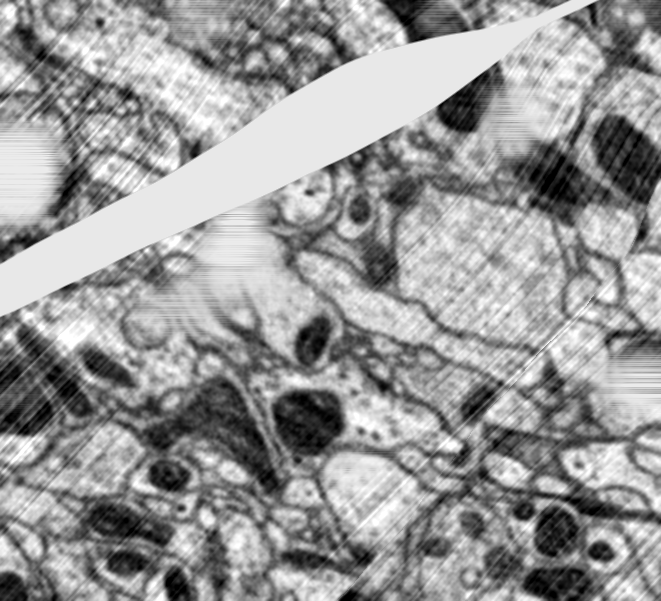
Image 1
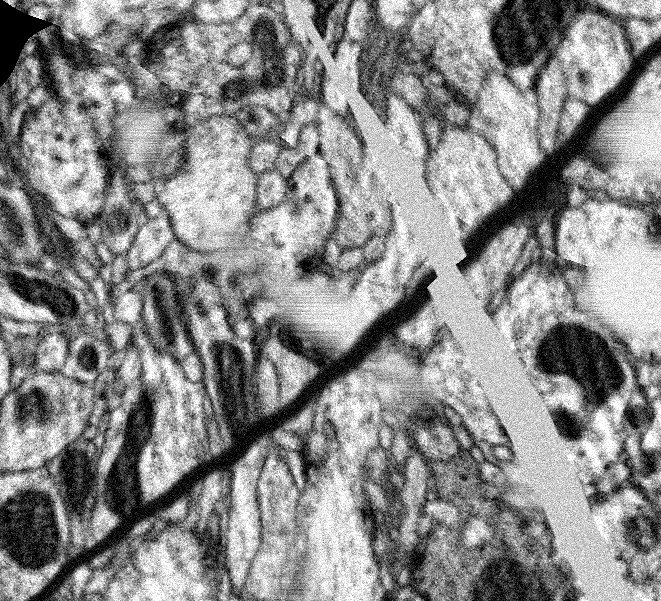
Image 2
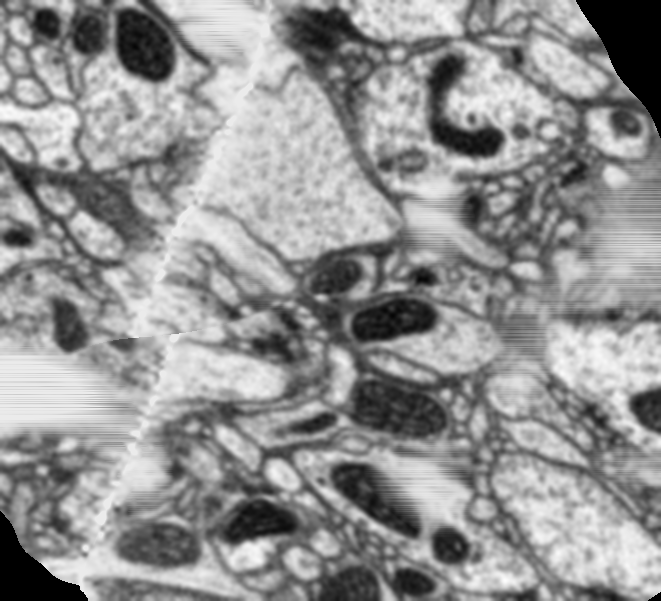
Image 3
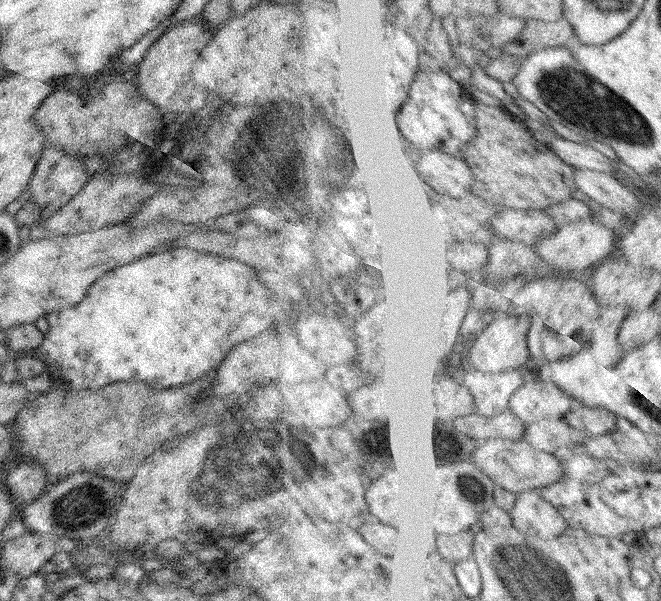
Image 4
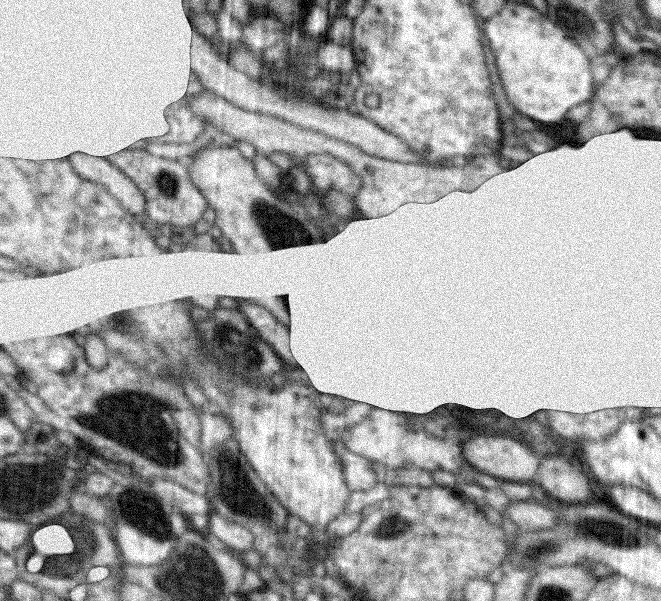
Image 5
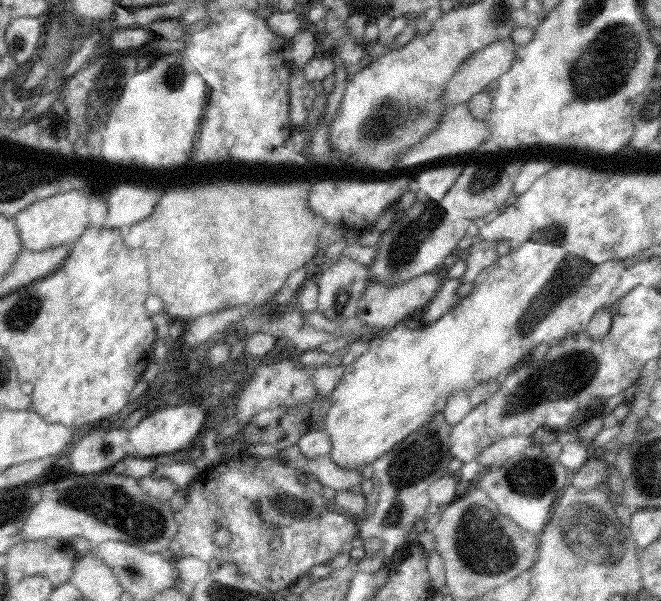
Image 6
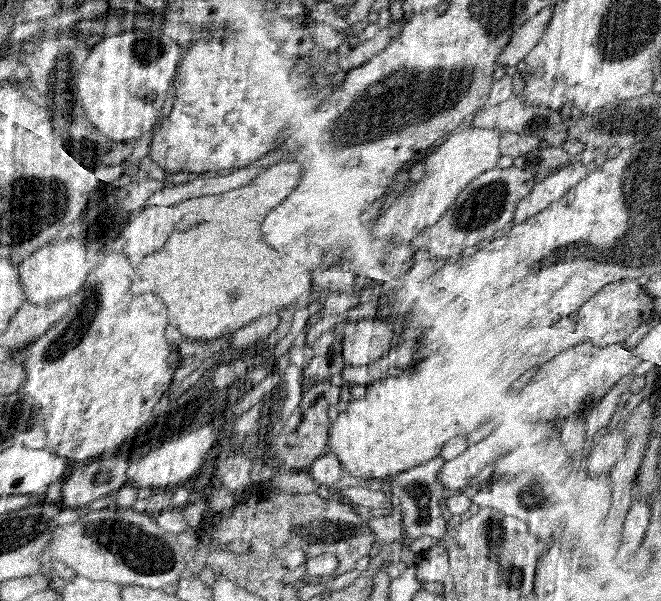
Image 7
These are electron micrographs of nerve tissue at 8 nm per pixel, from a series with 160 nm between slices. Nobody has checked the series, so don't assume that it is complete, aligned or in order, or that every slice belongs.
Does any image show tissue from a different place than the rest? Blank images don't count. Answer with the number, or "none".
4

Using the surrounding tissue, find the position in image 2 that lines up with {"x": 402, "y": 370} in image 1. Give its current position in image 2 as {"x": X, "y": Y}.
{"x": 338, "y": 264}

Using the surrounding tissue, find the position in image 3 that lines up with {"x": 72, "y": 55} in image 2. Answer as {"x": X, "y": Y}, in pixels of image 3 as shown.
{"x": 5, "y": 453}

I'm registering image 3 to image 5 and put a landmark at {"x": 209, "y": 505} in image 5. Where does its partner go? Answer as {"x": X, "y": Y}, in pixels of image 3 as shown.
{"x": 276, "y": 458}

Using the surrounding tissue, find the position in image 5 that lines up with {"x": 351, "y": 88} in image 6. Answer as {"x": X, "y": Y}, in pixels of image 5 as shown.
{"x": 304, "y": 70}

